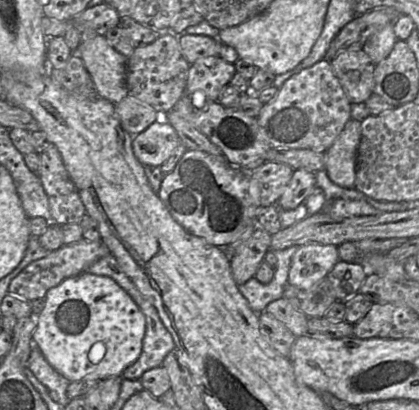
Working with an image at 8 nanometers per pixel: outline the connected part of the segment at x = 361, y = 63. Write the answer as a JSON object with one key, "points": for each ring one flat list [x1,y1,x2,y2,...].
{"points":[[351,47,329,60,350,104,363,103,374,89,375,64,361,47]]}

